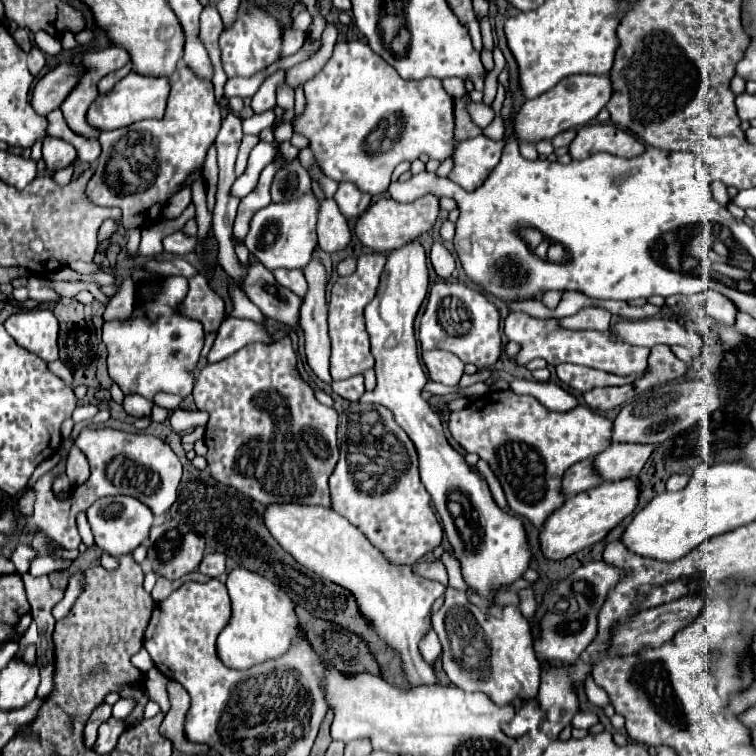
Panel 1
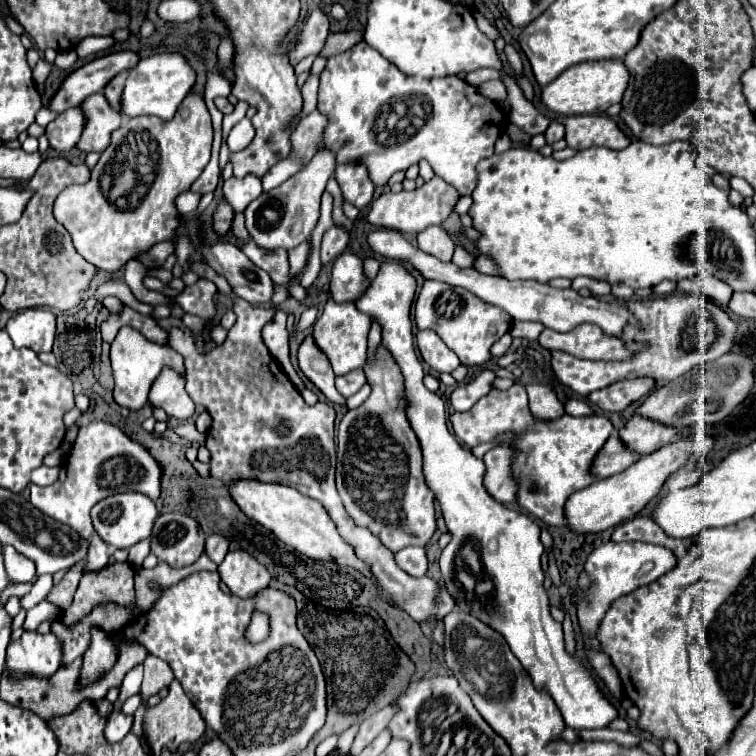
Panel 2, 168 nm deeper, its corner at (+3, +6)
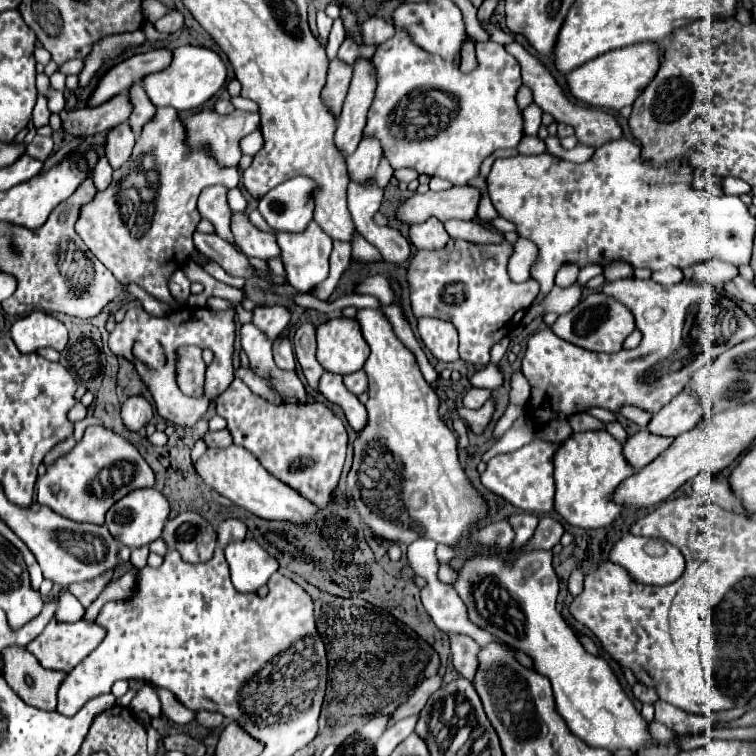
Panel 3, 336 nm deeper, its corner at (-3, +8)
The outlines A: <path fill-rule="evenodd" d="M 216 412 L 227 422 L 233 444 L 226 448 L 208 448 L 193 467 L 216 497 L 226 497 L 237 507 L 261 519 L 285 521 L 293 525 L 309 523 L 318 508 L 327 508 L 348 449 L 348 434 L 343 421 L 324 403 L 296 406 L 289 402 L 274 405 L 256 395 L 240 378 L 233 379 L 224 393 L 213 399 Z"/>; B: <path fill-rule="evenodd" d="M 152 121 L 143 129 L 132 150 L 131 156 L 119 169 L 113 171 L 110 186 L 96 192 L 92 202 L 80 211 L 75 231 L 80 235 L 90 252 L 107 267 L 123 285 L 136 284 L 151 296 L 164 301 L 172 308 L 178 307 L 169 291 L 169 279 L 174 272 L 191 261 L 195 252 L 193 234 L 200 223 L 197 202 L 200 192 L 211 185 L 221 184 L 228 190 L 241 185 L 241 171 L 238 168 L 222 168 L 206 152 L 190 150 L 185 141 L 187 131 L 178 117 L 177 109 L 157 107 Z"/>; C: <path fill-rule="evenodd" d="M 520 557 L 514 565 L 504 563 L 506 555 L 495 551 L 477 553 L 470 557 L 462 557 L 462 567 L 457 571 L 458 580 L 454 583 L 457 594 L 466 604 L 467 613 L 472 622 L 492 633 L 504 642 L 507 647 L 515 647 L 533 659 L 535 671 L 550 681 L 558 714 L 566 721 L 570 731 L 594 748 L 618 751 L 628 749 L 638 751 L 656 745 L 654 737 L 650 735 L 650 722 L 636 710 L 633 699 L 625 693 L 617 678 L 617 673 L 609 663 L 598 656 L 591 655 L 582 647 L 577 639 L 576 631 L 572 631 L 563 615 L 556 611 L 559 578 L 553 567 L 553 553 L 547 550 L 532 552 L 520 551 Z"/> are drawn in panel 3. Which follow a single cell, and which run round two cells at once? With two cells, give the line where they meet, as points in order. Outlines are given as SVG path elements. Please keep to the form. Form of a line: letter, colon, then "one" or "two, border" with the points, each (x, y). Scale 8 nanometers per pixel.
A: two, border (233, 444), (247, 448), (271, 474), (306, 497), (317, 508)
B: one
C: one

